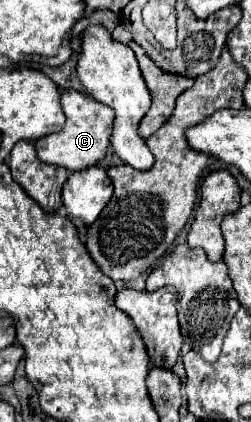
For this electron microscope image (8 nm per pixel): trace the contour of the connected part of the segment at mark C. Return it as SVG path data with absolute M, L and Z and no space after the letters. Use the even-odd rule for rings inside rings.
M69 88L61 94L61 106L67 116L67 122L61 132L49 134L43 140L35 142L37 156L47 164L63 166L71 172L83 170L89 166L97 166L99 162L103 162L103 158L107 156L107 150L111 146L111 130L113 130L115 112L111 108L107 108L105 104L95 102L91 96L81 94L73 88Z

